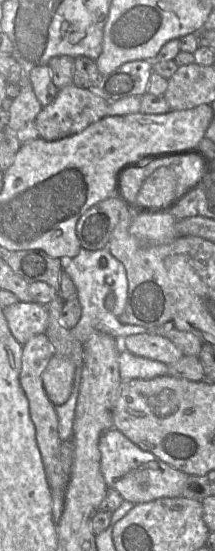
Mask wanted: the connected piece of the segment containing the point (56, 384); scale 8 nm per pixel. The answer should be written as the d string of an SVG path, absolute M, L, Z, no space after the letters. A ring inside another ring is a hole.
M54 355L42 373L45 392L55 406L63 405L69 399L76 366L67 357Z

